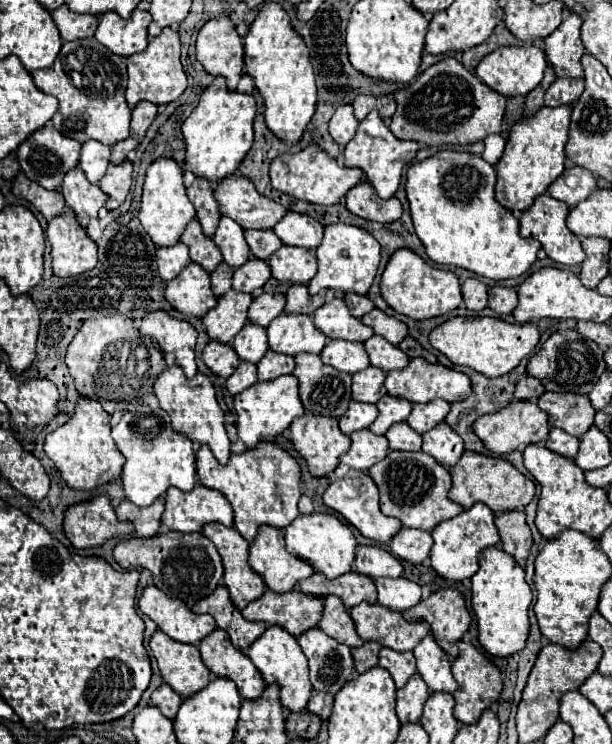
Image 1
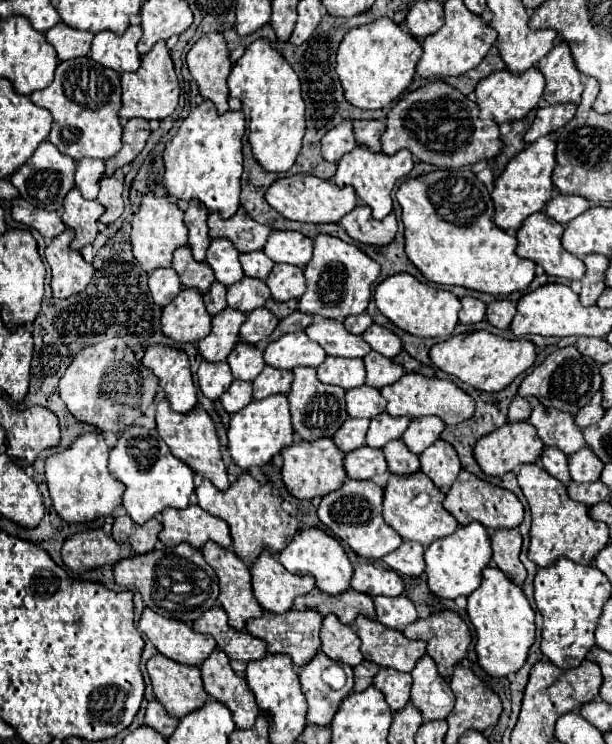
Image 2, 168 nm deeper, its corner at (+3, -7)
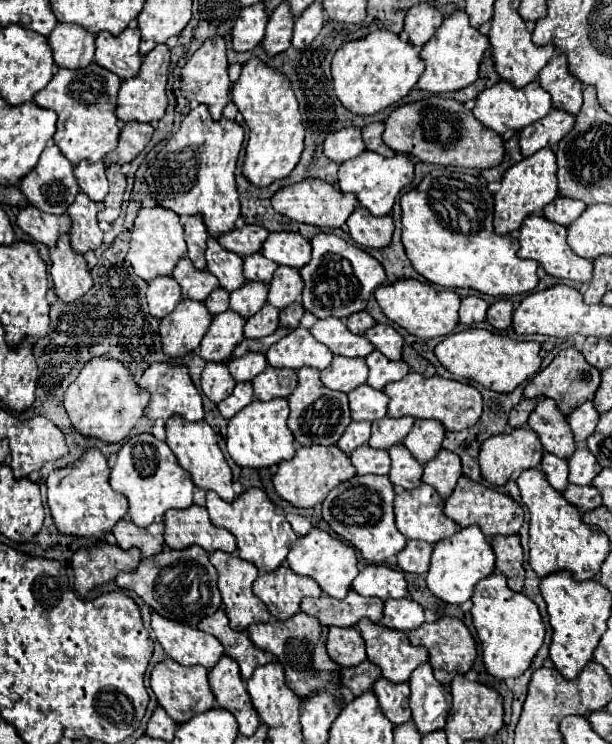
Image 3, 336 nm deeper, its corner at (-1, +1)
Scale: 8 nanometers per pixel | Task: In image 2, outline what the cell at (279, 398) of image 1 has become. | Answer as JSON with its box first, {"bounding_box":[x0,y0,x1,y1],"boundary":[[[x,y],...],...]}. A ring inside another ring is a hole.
{"bounding_box":[228,393,294,469],"boundary":[[[282,393],[266,397],[264,401],[256,401],[256,399],[250,401],[244,409],[232,415],[232,421],[228,427],[228,451],[234,463],[242,469],[248,469],[254,465],[262,467],[286,445],[292,445],[292,441],[294,441],[294,433],[292,433],[288,399]]]}

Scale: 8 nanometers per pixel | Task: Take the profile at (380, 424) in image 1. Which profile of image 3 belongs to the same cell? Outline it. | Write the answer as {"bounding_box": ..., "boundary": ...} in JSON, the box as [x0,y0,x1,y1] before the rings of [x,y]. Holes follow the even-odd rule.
{"bounding_box":[368,417,414,449],"boundary":[[[384,417],[380,421],[374,421],[368,445],[374,449],[390,449],[392,445],[398,445],[404,441],[412,425],[414,425],[412,417],[400,417],[400,419]]]}

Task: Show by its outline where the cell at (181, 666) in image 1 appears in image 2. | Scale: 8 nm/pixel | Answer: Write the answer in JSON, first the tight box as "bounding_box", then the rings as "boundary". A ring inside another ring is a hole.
{"bounding_box":[146,653,208,719],"boundary":[[[156,653],[148,659],[146,671],[150,675],[156,699],[172,717],[180,719],[208,701],[200,681],[200,669],[194,665],[180,665],[178,661]]]}

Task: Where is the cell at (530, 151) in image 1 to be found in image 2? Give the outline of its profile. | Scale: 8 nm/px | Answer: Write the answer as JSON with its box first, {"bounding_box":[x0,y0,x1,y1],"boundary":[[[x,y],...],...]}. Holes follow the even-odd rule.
{"bounding_box":[492,133,556,231],"boundary":[[[548,133],[534,143],[530,143],[524,151],[520,151],[514,159],[508,161],[500,177],[494,181],[492,199],[496,205],[494,211],[494,223],[504,231],[516,231],[526,217],[530,217],[536,211],[542,211],[544,205],[552,199],[554,185],[552,185],[552,171],[556,165],[556,141],[554,133]]]}

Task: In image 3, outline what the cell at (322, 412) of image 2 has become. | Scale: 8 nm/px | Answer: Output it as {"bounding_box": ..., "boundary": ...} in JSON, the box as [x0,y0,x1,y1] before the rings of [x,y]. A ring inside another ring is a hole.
{"bounding_box":[288,367,350,445],"boundary":[[[302,367],[298,369],[298,385],[288,397],[290,405],[290,417],[288,417],[288,429],[292,431],[298,445],[336,445],[342,437],[344,429],[350,425],[350,409],[348,409],[348,395],[338,393],[332,389],[326,389],[320,381],[320,371]]]}

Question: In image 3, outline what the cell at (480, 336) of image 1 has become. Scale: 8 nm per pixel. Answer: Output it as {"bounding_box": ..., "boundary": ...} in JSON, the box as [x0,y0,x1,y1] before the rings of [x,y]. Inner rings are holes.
{"bounding_box":[434,329,542,393],"boundary":[[[466,329],[462,333],[448,335],[442,343],[434,349],[438,361],[456,377],[478,381],[480,385],[496,391],[496,393],[510,393],[520,383],[530,379],[542,363],[540,357],[540,343],[536,341],[514,341],[506,335],[490,333],[486,329]]]}

